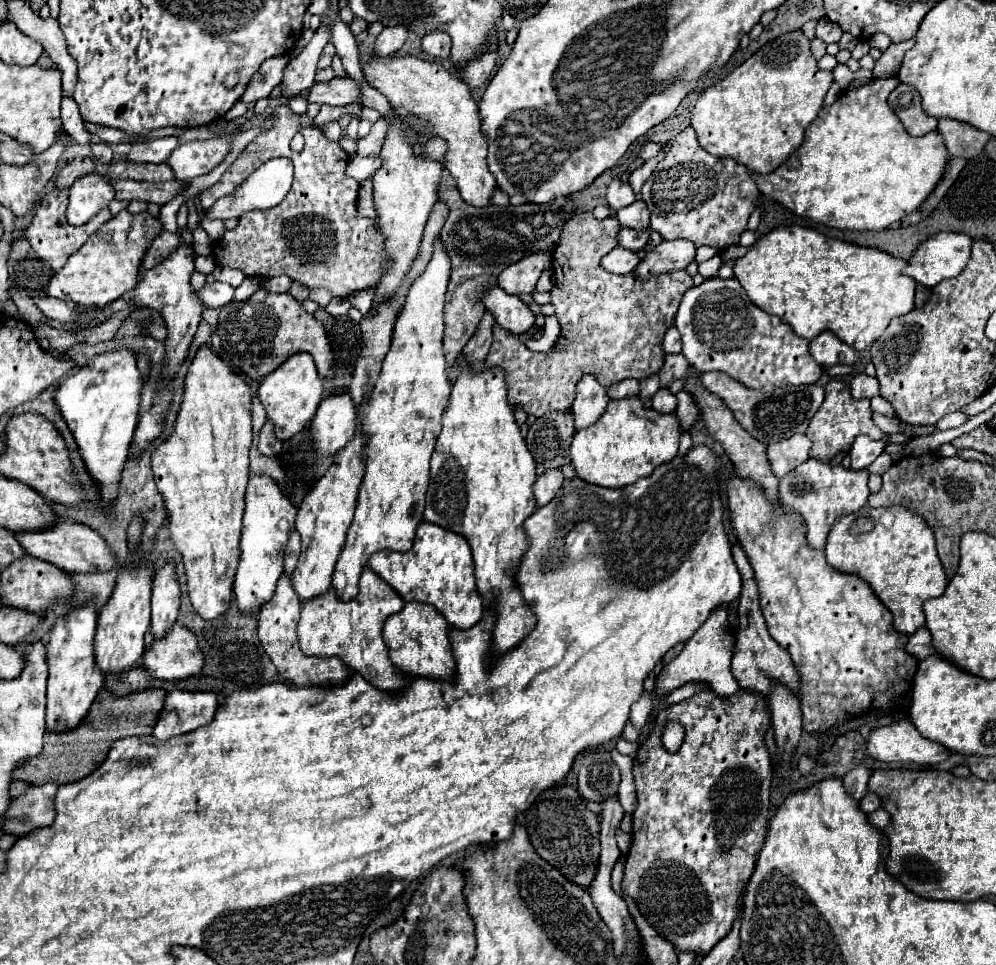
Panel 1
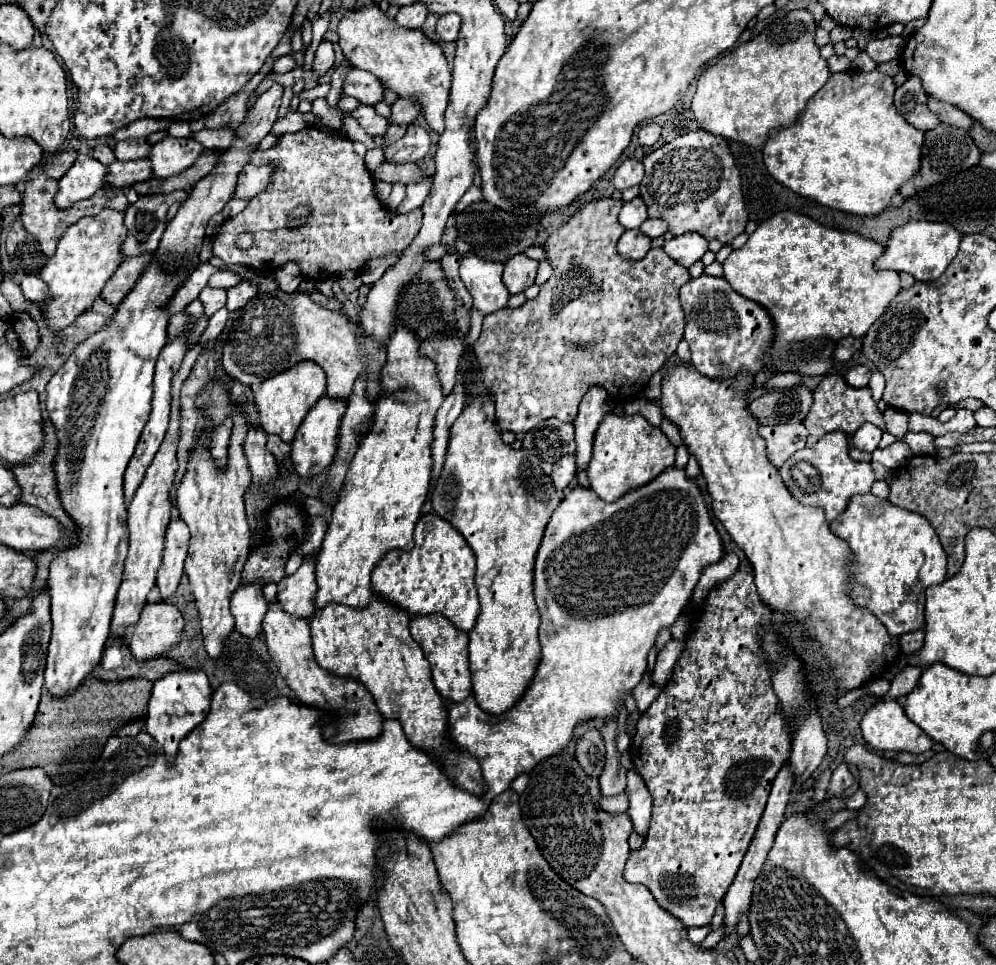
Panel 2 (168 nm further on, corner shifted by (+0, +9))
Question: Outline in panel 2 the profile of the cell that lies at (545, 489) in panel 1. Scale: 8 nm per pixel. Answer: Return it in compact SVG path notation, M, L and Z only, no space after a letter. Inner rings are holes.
M566 455L562 457L558 463L554 463L554 471L550 475L550 479L554 481L558 491L564 491L576 477L576 461L574 455Z

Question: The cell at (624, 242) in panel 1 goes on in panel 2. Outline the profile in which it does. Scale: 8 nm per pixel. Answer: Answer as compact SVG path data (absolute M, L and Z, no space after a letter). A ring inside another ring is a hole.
M646 219L642 225L640 225L640 229L642 229L642 233L646 233L648 237L660 237L660 235L664 235L666 231L668 231L668 225L666 225L666 221L660 221L660 219Z

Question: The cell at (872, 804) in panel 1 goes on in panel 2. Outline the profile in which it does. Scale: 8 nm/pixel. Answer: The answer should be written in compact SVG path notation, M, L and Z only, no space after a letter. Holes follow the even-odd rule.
M858 789L852 797L846 797L844 801L844 809L852 809L852 811L858 811L862 805L866 803L866 793L862 789Z

